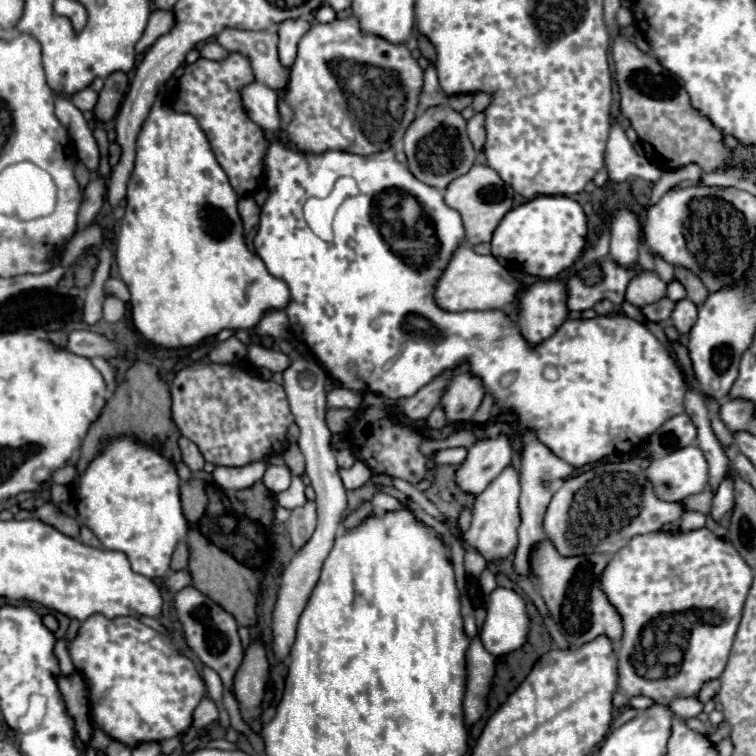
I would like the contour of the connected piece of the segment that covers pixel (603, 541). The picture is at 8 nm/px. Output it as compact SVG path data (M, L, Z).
M620 461L620 463L602 463L596 465L576 477L566 479L560 489L552 495L552 501L544 515L544 533L546 539L556 547L556 551L562 557L574 557L574 555L590 555L590 553L604 553L612 555L628 539L634 535L644 535L652 531L660 531L666 523L676 523L682 515L680 503L664 503L652 495L652 483L648 483L644 469L638 465L638 461Z

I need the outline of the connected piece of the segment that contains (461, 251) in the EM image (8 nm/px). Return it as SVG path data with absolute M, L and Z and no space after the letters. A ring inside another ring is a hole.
M460 245L450 263L446 265L444 273L436 281L434 287L434 303L444 311L470 311L470 309L502 309L514 303L522 285L504 269L492 255L478 255L474 249Z

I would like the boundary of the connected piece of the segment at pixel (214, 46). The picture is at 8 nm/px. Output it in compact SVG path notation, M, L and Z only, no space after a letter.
M206 41L200 47L200 55L206 57L206 59L212 59L212 61L220 61L228 55L228 51L224 51L224 47L220 47L216 41Z

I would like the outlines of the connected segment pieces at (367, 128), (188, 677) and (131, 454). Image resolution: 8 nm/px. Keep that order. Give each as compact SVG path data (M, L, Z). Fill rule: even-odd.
M356 17L336 19L326 25L316 23L298 43L298 59L290 69L286 103L294 109L294 119L292 123L288 123L286 133L298 147L298 151L304 153L348 151L356 155L372 155L378 151L386 151L402 141L406 129L414 121L422 83L424 73L406 45L394 45L380 37L364 35ZM346 117L354 125L354 147L350 147L350 141L340 133L340 123Z
M92 615L80 625L76 639L68 645L76 671L88 681L88 707L92 725L128 747L184 735L192 725L192 713L196 705L206 695L204 679L196 671L192 659L182 653L164 655L160 649L150 645L156 635L158 633L154 629L142 625L136 617L108 619L104 615Z
M112 439L78 481L78 519L104 545L128 557L132 571L156 579L170 573L170 557L188 533L174 465L136 439Z

